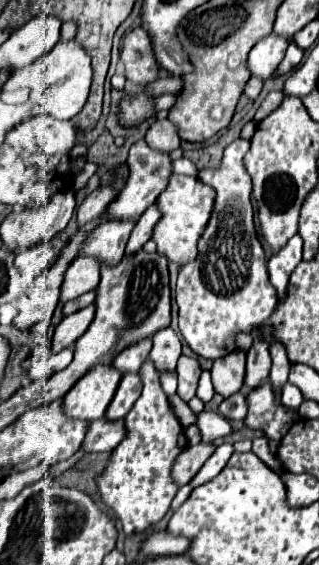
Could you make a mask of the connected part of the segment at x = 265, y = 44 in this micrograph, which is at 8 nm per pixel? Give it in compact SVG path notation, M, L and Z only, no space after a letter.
M269 34L259 44L255 44L247 60L251 76L261 80L271 78L275 68L281 64L285 50L287 50L287 38L275 36L275 34Z

